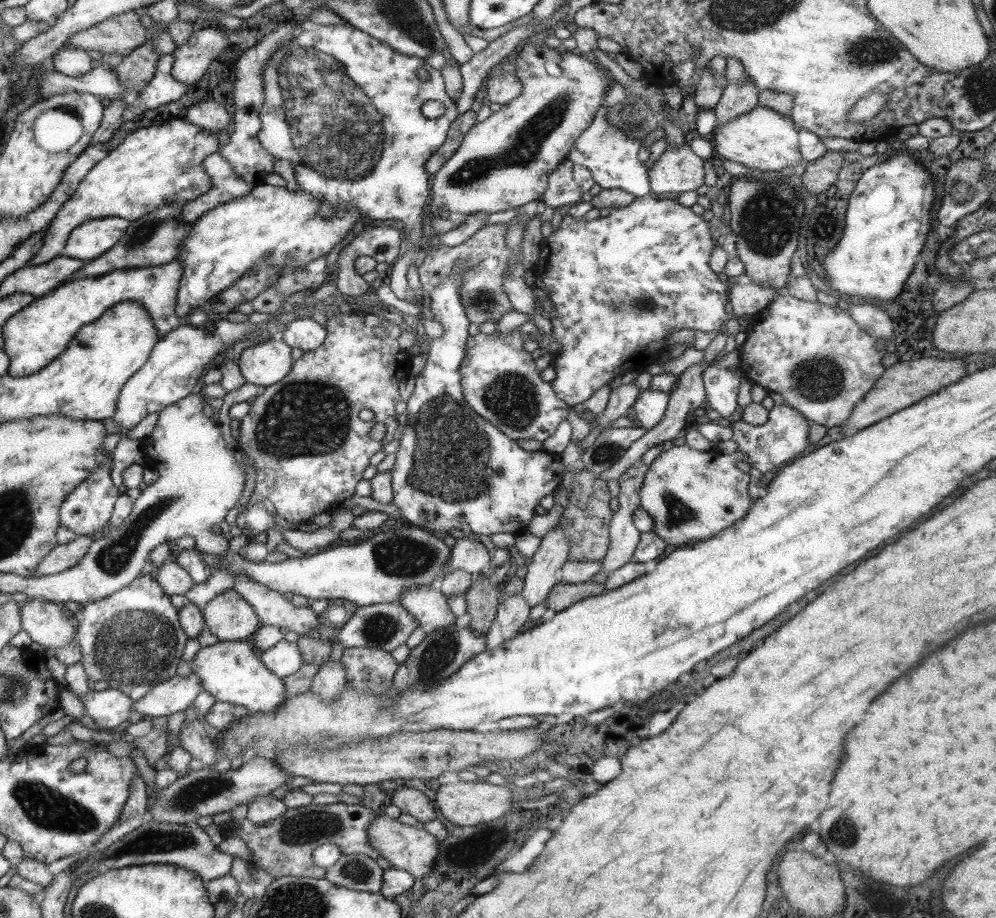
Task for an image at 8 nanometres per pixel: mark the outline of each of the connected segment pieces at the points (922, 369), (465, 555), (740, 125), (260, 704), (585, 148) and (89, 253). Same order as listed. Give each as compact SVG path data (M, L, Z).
M953 356L919 358L910 362L898 360L885 369L883 375L874 382L872 390L869 390L865 398L852 409L850 416L842 424L843 431L846 430L850 434L868 428L883 418L888 418L888 415L916 404L919 400L939 391L940 388L958 382L966 374L966 370L964 360Z
M465 536L456 540L446 569L448 573L460 569L475 575L482 574L487 570L491 557L492 554L480 541Z
M756 105L746 114L741 114L723 125L717 125L712 132L712 146L715 157L739 162L748 168L760 170L787 169L801 170L804 163L801 160L798 143L799 128L792 120L786 120L783 114L769 109L767 106Z
M219 641L201 647L190 662L192 673L202 683L202 689L217 702L245 706L251 714L271 713L286 702L286 687L282 678L268 670L266 664L255 653L255 647L247 641Z
M609 73L609 86L602 106L598 109L592 124L576 139L572 150L568 153L568 159L573 164L587 168L591 173L598 189L620 189L632 194L635 199L644 198L651 193L649 169L640 162L638 158L639 150L642 147L640 140L628 138L625 132L609 123L607 120L607 110L611 109L617 102L627 96L627 91Z
M124 218L86 221L68 237L65 254L85 263L103 257L123 240L130 225Z

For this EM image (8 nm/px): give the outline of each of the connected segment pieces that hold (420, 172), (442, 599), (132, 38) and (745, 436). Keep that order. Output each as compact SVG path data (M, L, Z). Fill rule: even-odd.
M350 24L346 25L320 25L306 26L300 33L294 35L290 41L279 45L277 51L272 55L270 61L263 70L264 88L266 90L266 100L263 102L262 112L259 113L263 126L259 133L259 141L267 148L277 159L290 160L294 165L294 172L298 190L312 194L314 198L326 200L330 206L335 206L340 210L358 210L363 217L378 220L400 220L405 224L403 229L403 254L410 252L418 242L423 241L425 226L423 222L423 210L430 202L431 197L431 178L427 173L427 161L435 154L436 150L447 140L448 129L454 119L459 115L455 100L452 100L446 91L446 83L443 79L442 71L431 67L423 58L417 56L402 54L395 47L387 42L374 38L367 31L360 30ZM418 70L428 72L428 80L420 80L416 75ZM429 100L440 101L445 107L445 113L440 118L426 118L420 107Z
M430 585L412 587L399 602L419 620L420 626L431 624L432 630L452 624L457 618L448 606L447 596Z
M131 10L109 17L91 29L71 34L64 45L71 44L84 51L97 50L103 54L116 52L124 56L148 41L148 32L149 29L140 23L137 12Z
M785 403L774 405L769 410L769 419L763 425L750 424L739 416L730 421L729 425L733 430L731 439L738 444L737 450L745 454L746 461L752 468L766 474L776 467L790 465L792 461L811 449L809 423L799 410Z

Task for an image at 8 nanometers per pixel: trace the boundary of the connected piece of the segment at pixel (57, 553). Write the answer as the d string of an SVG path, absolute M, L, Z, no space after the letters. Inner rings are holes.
M77 535L77 537L67 544L56 546L51 553L40 561L35 570L34 577L42 575L58 574L63 570L68 570L76 566L83 560L84 555L91 548L94 537L91 535Z

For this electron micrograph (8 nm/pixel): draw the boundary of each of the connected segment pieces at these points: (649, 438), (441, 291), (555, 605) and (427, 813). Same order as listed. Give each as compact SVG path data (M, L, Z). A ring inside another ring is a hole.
M702 361L701 363L692 365L689 369L686 369L682 374L680 374L678 379L678 388L673 392L669 391L669 403L667 409L665 410L664 416L660 419L660 422L654 426L654 428L648 429L640 440L637 440L628 448L625 455L617 462L617 465L601 472L599 475L593 475L596 478L600 478L607 482L610 480L618 480L622 474L624 474L628 469L634 465L639 458L650 448L656 445L668 445L674 441L681 433L680 431L687 426L687 421L690 418L690 410L697 408L701 410L705 406L706 402L706 391L704 388L704 381L702 373L704 372L707 362Z
M458 261L456 263L456 271L454 275L449 275L441 280L438 288L435 288L430 292L431 301L430 308L434 314L434 320L442 325L444 334L441 338L432 339L429 341L428 348L428 360L424 366L424 370L420 375L414 376L416 379L416 385L412 392L412 395L407 402L407 421L405 426L409 431L405 432L402 438L399 440L400 447L396 452L396 462L394 468L390 470L391 487L393 490L393 503L400 509L402 519L405 524L419 525L420 528L427 529L436 534L446 535L451 528L456 530L462 530L466 535L472 534L486 534L490 536L492 534L498 534L499 532L513 532L514 534L523 533L527 530L528 524L532 520L532 516L539 511L540 500L548 494L553 494L562 483L563 474L568 471L564 467L561 461L560 455L555 453L546 452L544 450L539 451L526 451L518 445L518 441L510 438L507 434L504 434L496 425L493 425L490 421L487 421L484 417L481 417L473 408L465 401L463 397L463 388L461 385L461 374L459 373L460 365L467 355L467 341L468 338L474 332L474 329L469 322L468 316L464 312L464 306L460 302L459 286L462 284L461 274L466 272L466 266L468 261Z
M586 581L583 583L556 583L549 592L548 598L545 600L545 606L556 612L566 610L579 600L594 595L600 595L605 590L605 586L594 581Z
M398 787L393 793L392 805L396 805L402 813L413 816L421 823L434 820L434 804L426 798L423 790L411 787Z

